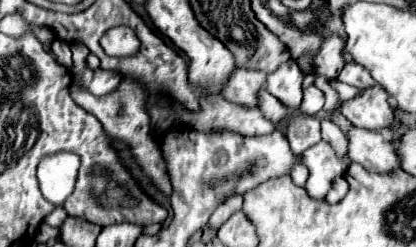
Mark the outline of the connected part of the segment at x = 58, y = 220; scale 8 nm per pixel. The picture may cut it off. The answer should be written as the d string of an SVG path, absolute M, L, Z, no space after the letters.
M57 206L57 208L55 208L51 214L47 214L47 216L45 216L45 224L59 228L59 226L63 224L63 220L65 220L65 218L67 218L65 208L63 208L63 206Z

